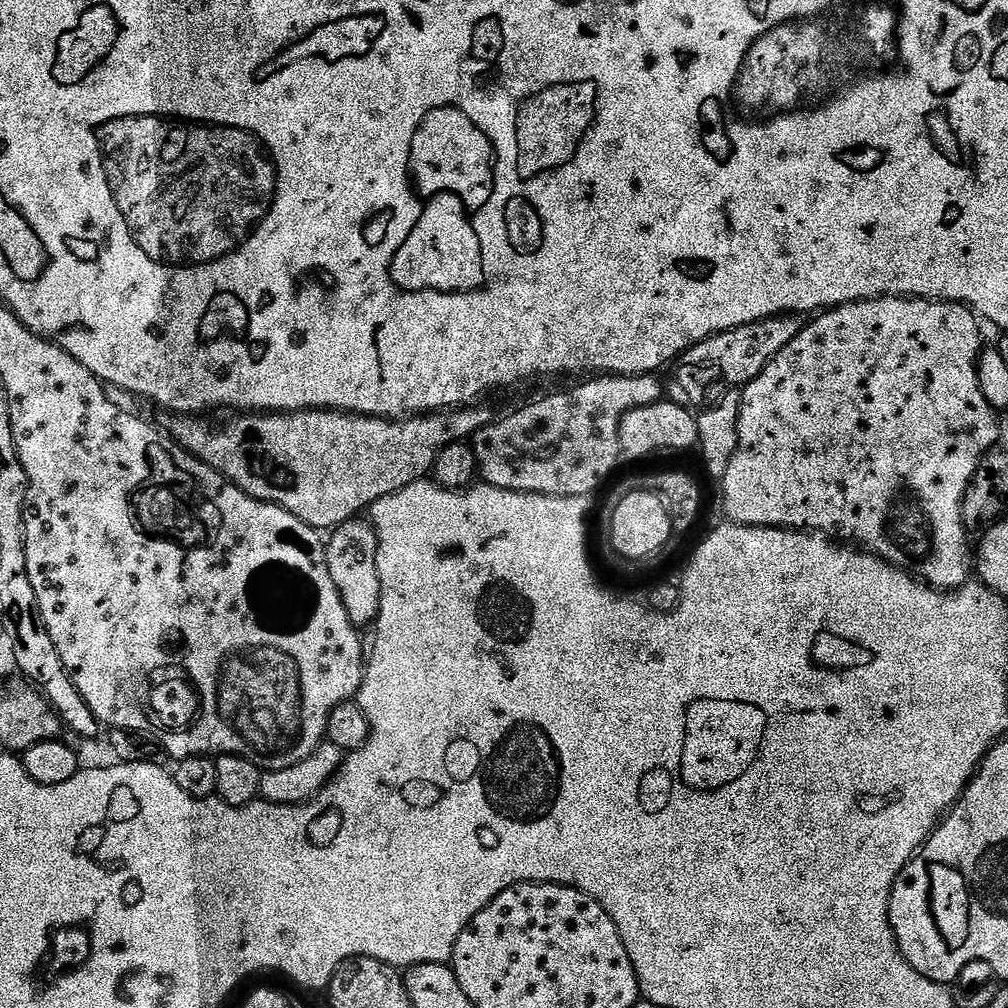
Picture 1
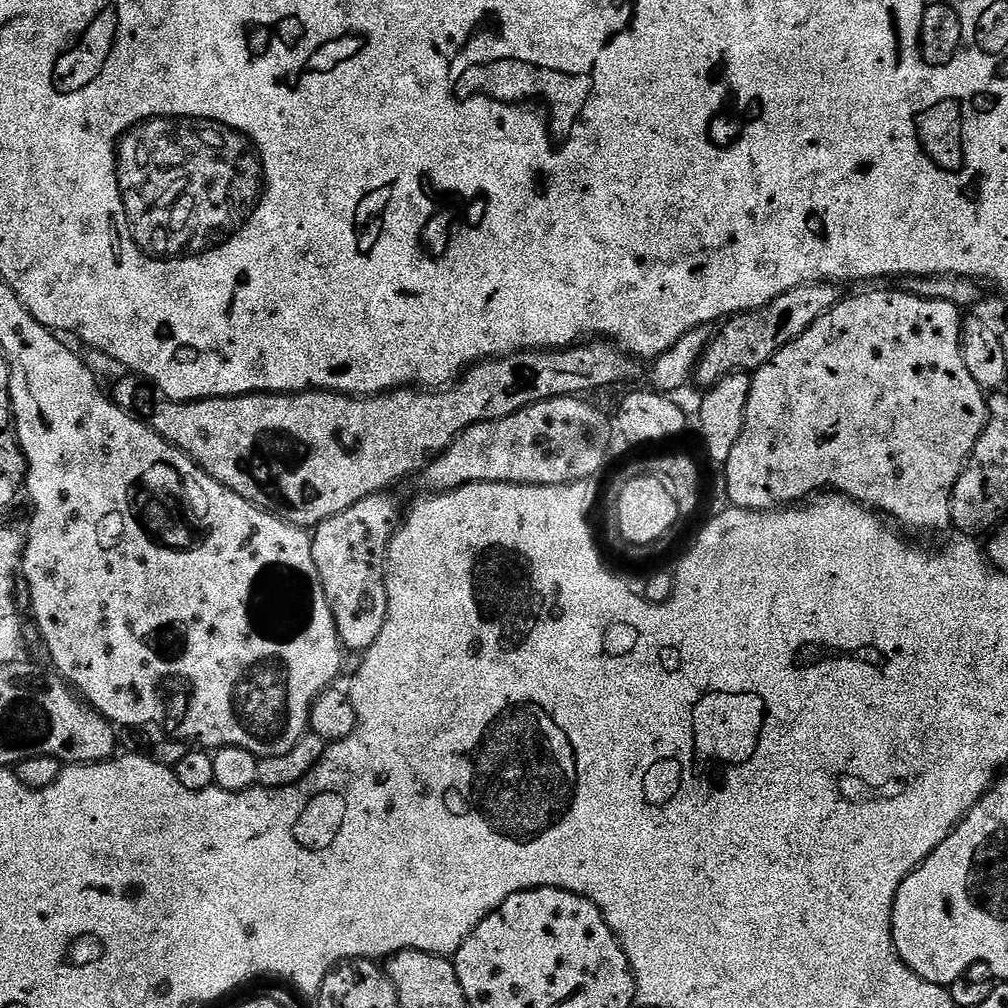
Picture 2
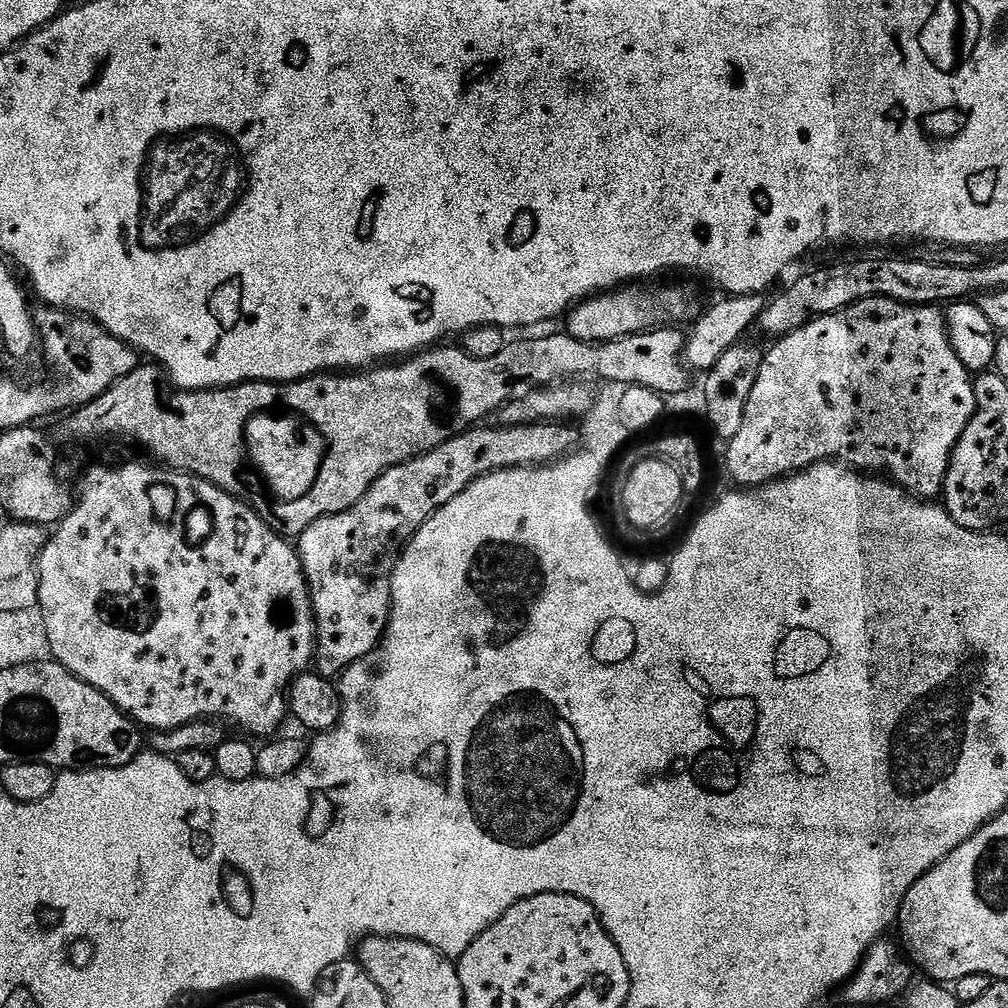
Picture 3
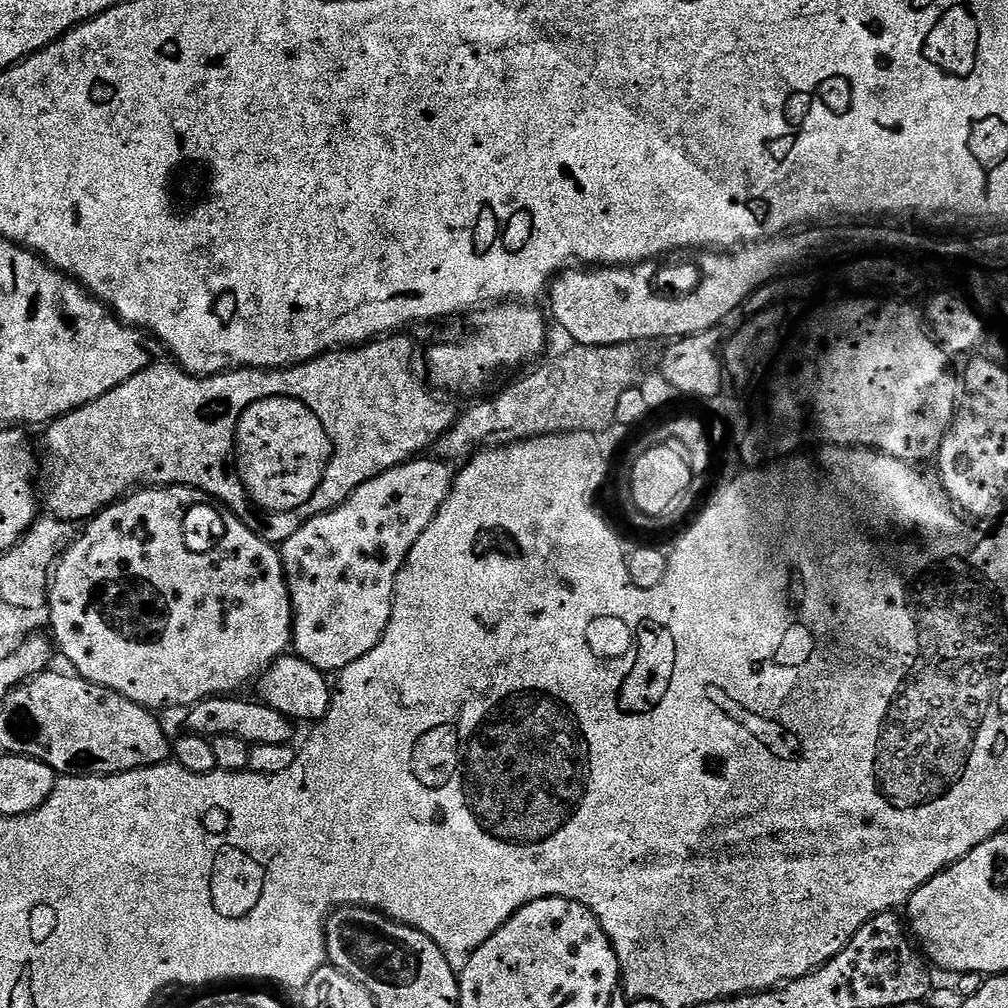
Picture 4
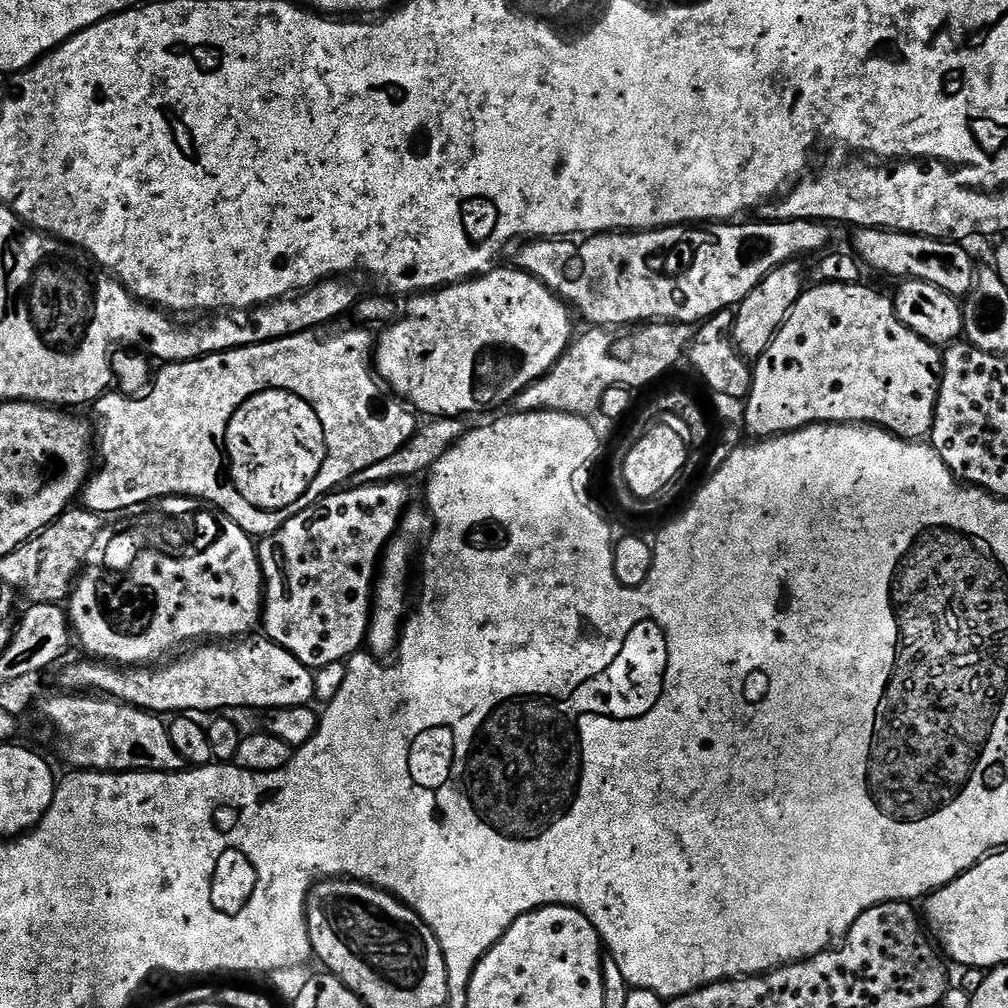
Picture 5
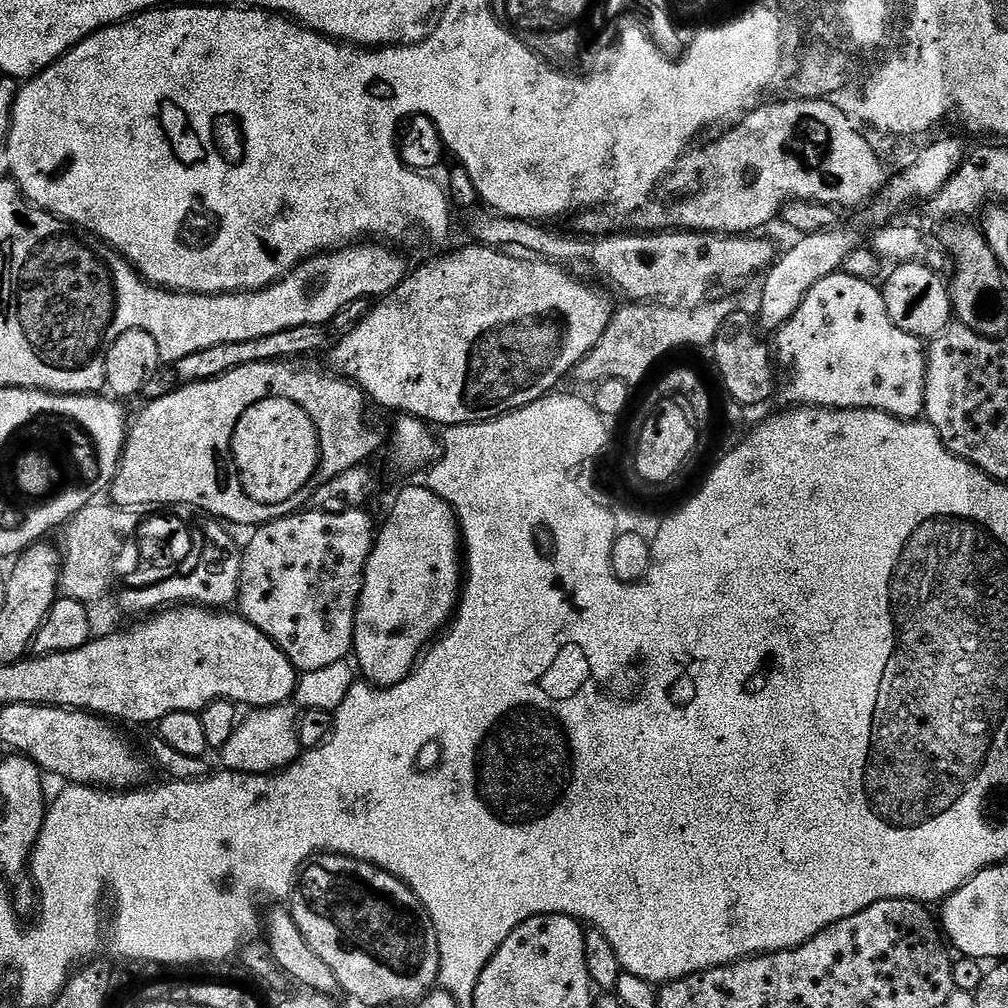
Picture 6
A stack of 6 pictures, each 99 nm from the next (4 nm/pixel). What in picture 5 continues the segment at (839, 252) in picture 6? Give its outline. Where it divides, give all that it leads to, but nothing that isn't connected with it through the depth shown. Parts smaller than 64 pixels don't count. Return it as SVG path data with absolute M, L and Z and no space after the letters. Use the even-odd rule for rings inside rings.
M799 259L790 260L766 274L766 278L762 278L762 282L758 282L758 286L754 286L754 290L750 290L748 297L735 309L732 342L745 360L755 362L763 354L786 322L790 310L794 310L800 295L806 291L806 268L800 264L803 263Z

